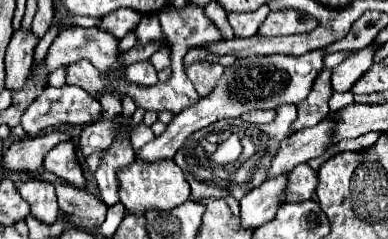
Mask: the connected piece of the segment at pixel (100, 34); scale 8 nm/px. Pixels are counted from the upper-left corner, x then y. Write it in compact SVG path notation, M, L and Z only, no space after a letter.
M98 27L60 29L60 35L54 39L46 57L46 71L52 73L66 63L88 59L100 71L116 71L118 75L124 75L118 41L118 37Z

